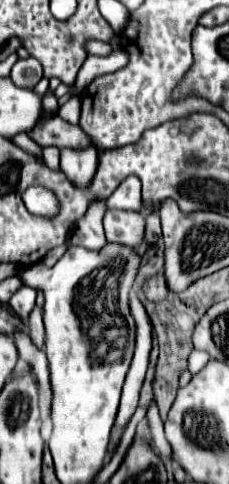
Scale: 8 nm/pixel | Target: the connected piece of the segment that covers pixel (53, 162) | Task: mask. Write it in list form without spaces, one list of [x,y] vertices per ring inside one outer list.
[[[55,146],[43,148],[43,158],[51,170],[59,170],[59,148],[55,148]]]

